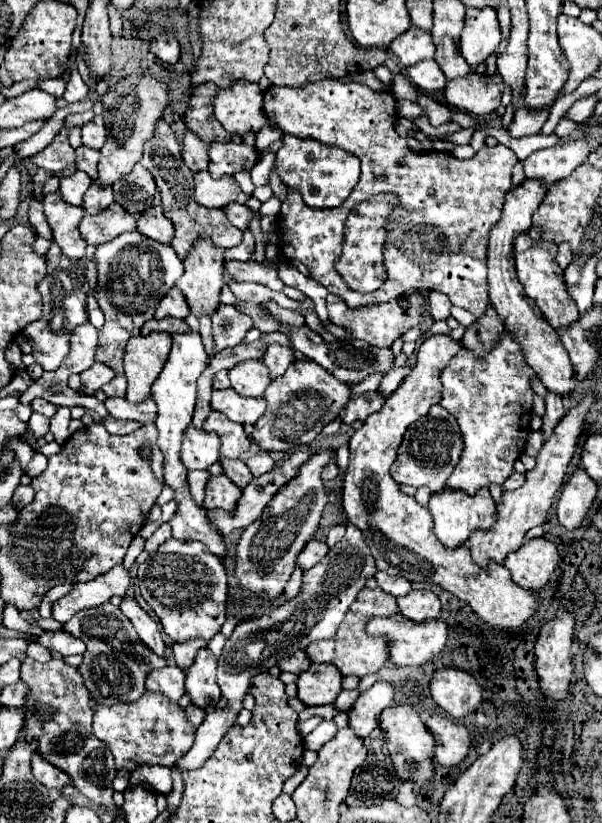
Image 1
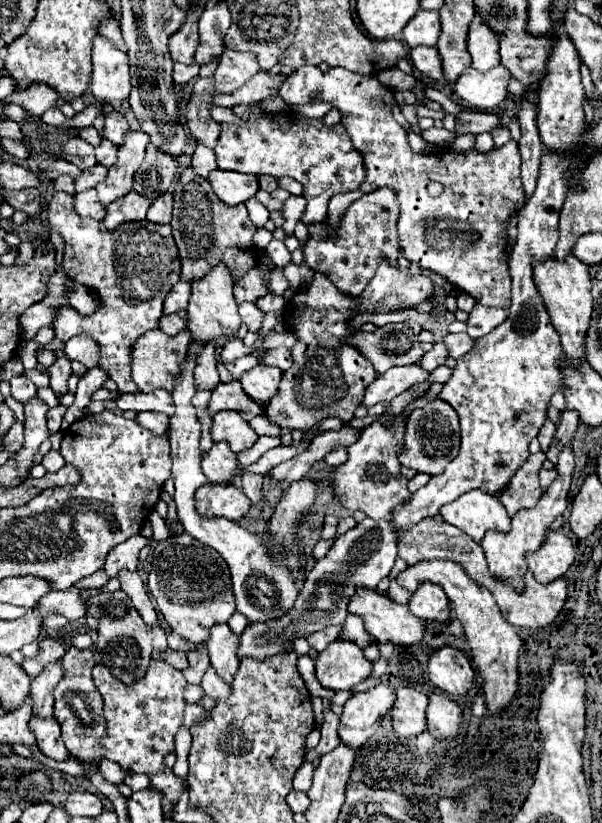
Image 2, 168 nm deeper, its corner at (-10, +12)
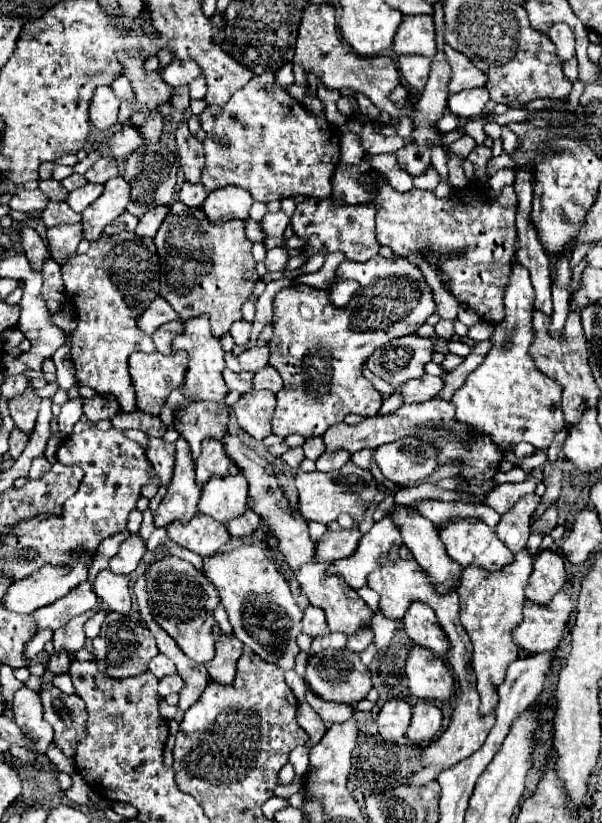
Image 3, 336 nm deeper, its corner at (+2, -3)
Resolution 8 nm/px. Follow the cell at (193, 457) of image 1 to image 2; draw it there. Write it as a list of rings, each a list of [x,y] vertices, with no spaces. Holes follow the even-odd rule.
[[[214,444],[210,452],[202,458],[202,470],[210,484],[232,484],[240,462],[228,444]]]

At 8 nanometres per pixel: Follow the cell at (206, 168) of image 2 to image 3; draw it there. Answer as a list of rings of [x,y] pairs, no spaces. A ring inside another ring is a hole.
[[[184,181],[182,187],[180,187],[180,193],[178,193],[178,199],[182,203],[186,203],[188,207],[202,207],[206,195],[208,193],[202,187],[202,183],[188,183],[188,181]]]

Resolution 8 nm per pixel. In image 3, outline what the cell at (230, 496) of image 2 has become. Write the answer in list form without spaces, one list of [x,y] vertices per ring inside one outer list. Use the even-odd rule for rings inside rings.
[[[196,513],[194,519],[190,519],[186,525],[170,523],[168,537],[198,555],[212,555],[230,541],[226,525],[202,513]]]

